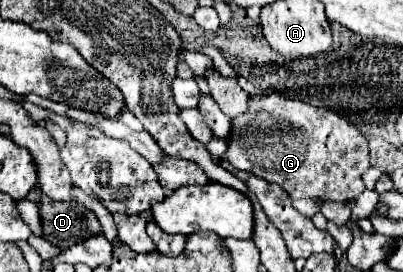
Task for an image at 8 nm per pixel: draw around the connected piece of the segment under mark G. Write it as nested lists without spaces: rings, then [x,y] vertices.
[[[278,94],[268,96],[254,96],[250,98],[250,118],[234,120],[232,138],[228,142],[226,156],[232,166],[264,178],[272,184],[282,186],[292,200],[298,198],[312,198],[312,200],[334,200],[334,202],[350,202],[364,192],[362,174],[370,168],[370,148],[368,140],[358,128],[340,116],[336,110],[328,108],[314,108],[300,100],[292,100]]]

